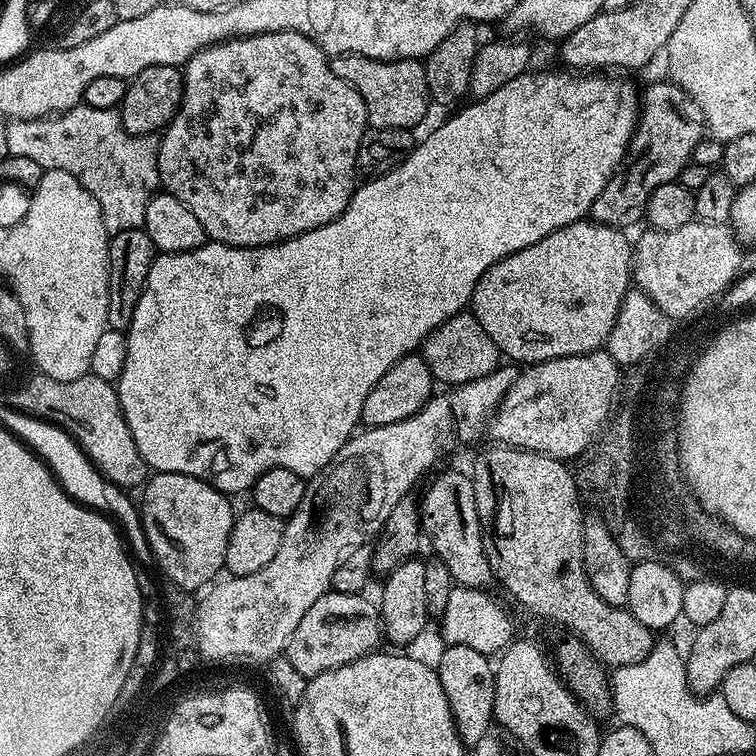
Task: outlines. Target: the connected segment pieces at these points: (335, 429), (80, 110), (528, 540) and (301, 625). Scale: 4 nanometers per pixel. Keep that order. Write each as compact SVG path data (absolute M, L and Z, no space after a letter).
M529 70L494 90L494 94L473 99L473 104L465 103L457 116L438 125L425 140L421 139L398 167L365 179L365 184L363 181L353 192L346 210L326 226L266 246L239 248L205 242L194 250L159 253L150 266L150 274L146 274L146 286L138 298L138 306L134 306L134 318L126 333L128 345L122 374L114 384L126 426L134 434L134 446L138 446L138 454L142 454L149 469L193 476L225 494L247 493L256 479L271 468L294 470L294 474L305 478L318 475L357 431L362 402L366 402L366 394L370 394L374 382L394 362L415 353L442 322L465 311L472 303L476 283L490 266L526 246L534 246L534 242L546 238L556 228L585 219L591 213L594 198L602 194L608 179L623 165L640 115L641 97L632 89L630 81L615 80L612 74L572 76Z
M83 102L76 107L61 112L59 116L45 116L42 120L14 120L6 127L6 146L9 156L34 158L38 166L46 170L66 170L94 194L98 210L102 210L102 222L111 234L122 230L143 228L146 218L146 206L161 187L158 170L158 150L160 141L155 135L135 136L122 126L117 109L98 110Z
M492 446L496 448L488 448L476 461L472 464L470 475L472 477L472 485L474 486L474 498L476 499L476 509L478 510L478 518L480 519L480 529L484 531L484 549L486 550L486 558L492 567L492 575L500 584L525 608L528 612L533 612L536 616L541 616L544 620L553 620L556 624L561 624L564 628L569 628L571 635L575 639L581 640L587 646L592 655L597 660L603 662L609 669L621 668L622 666L630 666L634 662L642 662L642 658L646 658L650 654L650 650L654 646L653 629L642 626L642 622L638 622L638 618L634 618L634 614L628 611L627 607L617 606L615 604L607 604L602 598L598 598L598 594L588 585L588 575L584 569L584 518L585 509L580 509L580 496L582 498L581 489L578 487L577 477L574 472L568 468L569 465L562 460L556 460L552 456L547 456L541 452L528 452L525 448L514 448L511 446Z
M329 590L325 596L318 598L318 602L314 602L314 606L310 606L310 610L306 610L306 618L298 622L298 630L294 630L288 639L286 649L288 661L297 668L298 674L311 678L326 670L346 666L381 647L380 609L366 597L354 592Z

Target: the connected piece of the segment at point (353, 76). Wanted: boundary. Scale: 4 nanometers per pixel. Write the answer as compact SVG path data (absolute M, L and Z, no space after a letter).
M332 56L330 60L334 74L342 78L347 84L352 84L354 90L362 98L366 106L368 123L374 128L407 128L415 129L415 124L420 124L424 120L424 115L428 112L430 97L426 86L426 74L423 63L419 60L371 60L365 56Z

